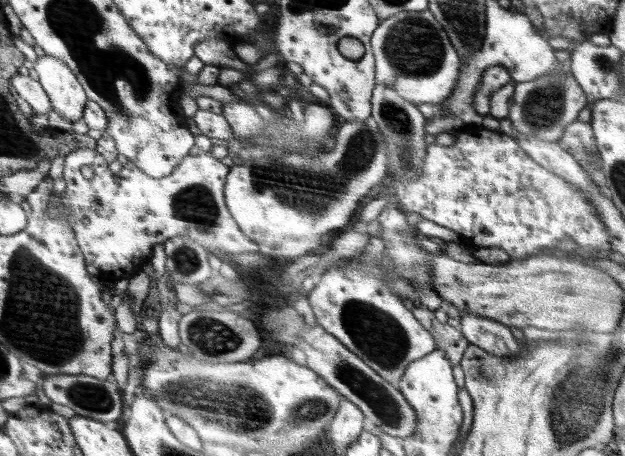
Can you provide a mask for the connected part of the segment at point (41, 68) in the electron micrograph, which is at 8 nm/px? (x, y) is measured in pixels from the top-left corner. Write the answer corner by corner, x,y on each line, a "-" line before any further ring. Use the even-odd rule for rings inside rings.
46,54
38,58
35,69
58,114
72,123
85,117
91,97
66,60

